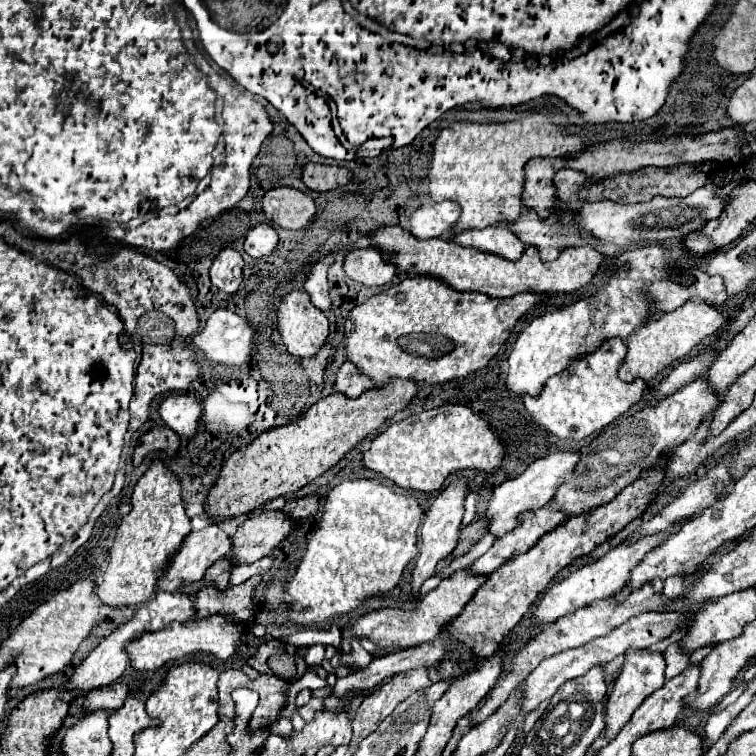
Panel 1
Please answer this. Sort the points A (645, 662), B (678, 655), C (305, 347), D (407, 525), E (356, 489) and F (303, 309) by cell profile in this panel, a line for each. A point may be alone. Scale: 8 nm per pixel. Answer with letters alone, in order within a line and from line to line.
A
B
C F
D E

